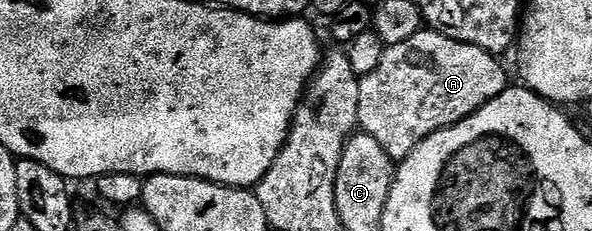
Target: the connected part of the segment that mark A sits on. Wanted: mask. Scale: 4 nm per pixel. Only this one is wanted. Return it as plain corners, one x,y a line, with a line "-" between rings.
429,27
423,28
421,33
412,35
412,39
404,43
386,46
384,59
380,59
376,71
360,78
358,129
372,135
394,162
401,163
420,147
420,143
424,143
424,139
428,139
428,135
468,119
508,88
506,69
498,61
501,60
495,54
472,43
460,43

